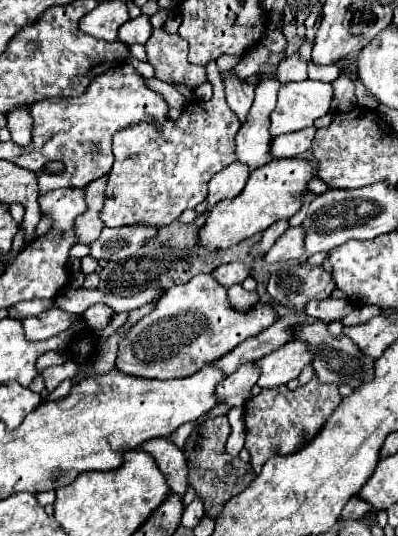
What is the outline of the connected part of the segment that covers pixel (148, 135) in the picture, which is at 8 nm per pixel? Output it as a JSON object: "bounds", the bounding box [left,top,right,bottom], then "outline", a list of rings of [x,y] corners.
{"bounds":[100,60,242,228],"outline":[[[210,60],[206,64],[206,71],[208,81],[214,83],[212,100],[192,102],[190,106],[186,106],[182,110],[182,116],[176,122],[166,120],[160,126],[142,122],[142,124],[136,124],[132,128],[126,128],[126,130],[120,130],[114,134],[114,156],[116,156],[116,160],[114,160],[114,166],[110,170],[110,176],[108,176],[106,202],[104,202],[104,210],[100,216],[106,226],[130,226],[130,224],[140,222],[146,226],[162,228],[162,226],[174,222],[184,210],[196,208],[200,202],[204,202],[210,178],[236,160],[234,136],[242,124],[240,124],[238,116],[234,116],[234,112],[226,104],[224,82],[222,82],[216,60]]]}

